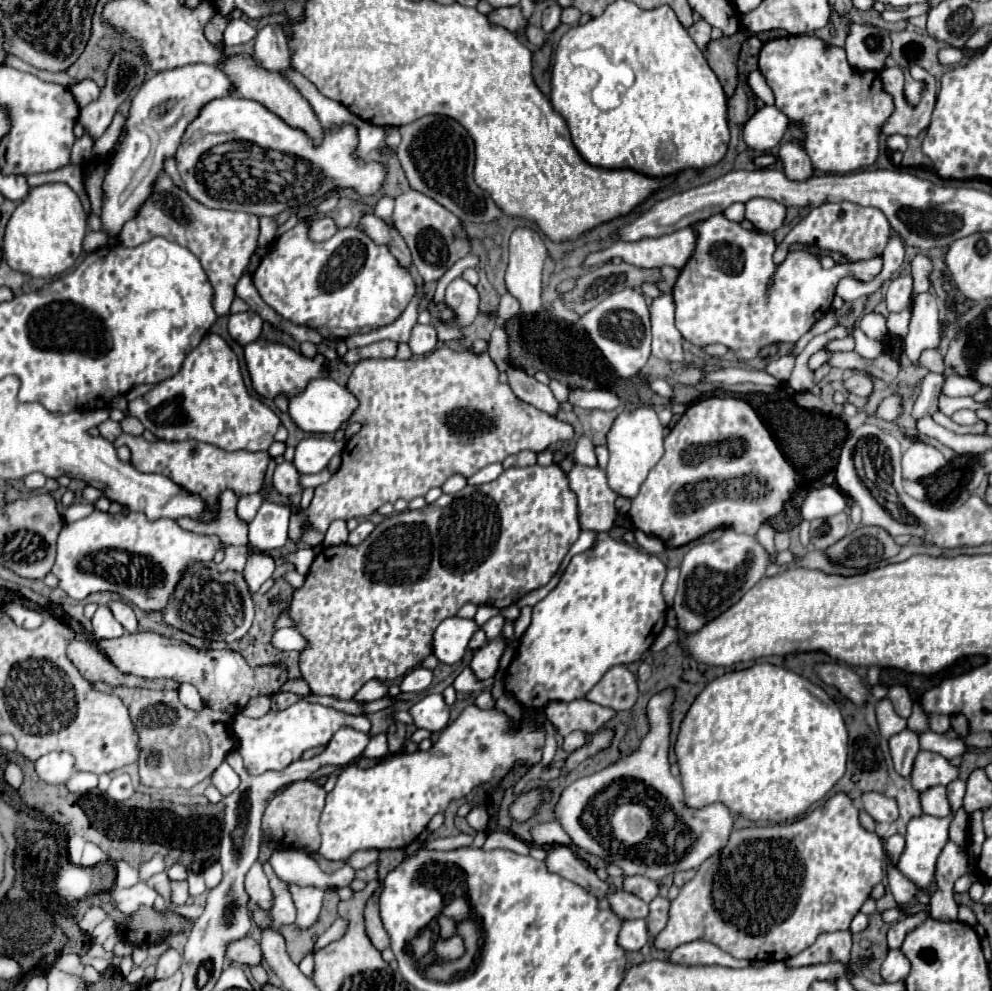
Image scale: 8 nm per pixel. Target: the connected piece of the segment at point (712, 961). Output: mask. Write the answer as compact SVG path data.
M691 941L671 951L671 961L679 965L723 965L723 967L747 967L751 961L741 961L721 951L717 945L707 941Z

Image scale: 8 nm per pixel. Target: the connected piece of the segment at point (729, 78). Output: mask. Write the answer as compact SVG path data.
M739 31L737 35L711 41L705 49L705 59L707 59L709 67L713 69L713 73L717 75L717 79L723 85L723 91L727 95L733 95L733 89L737 85L737 55L739 55L741 43L749 35L751 33L747 33L747 31Z

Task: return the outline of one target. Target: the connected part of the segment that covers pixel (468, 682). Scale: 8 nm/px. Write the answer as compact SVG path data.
M469 667L467 669L463 669L457 677L455 677L455 681L453 681L453 687L455 687L455 691L465 691L465 693L473 693L473 691L481 691L481 689L485 689L485 686L492 686L495 682L495 678L492 677L486 681L481 681L481 683L477 683L477 679L473 679L473 673L469 671Z

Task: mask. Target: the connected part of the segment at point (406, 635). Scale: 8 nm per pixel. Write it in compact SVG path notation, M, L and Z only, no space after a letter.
M553 463L549 467L541 467L541 465L531 465L531 467L513 467L513 469L505 469L495 481L485 483L485 485L477 485L471 487L467 485L465 489L461 489L457 495L441 495L435 503L425 505L419 511L403 511L403 513L393 513L389 517L385 517L375 529L373 535L369 535L369 539L365 539L365 543L357 545L357 547L349 547L349 545L335 545L335 547L325 547L313 561L311 571L307 575L305 587L297 589L291 601L291 609L289 609L289 617L293 617L297 621L297 631L301 635L307 637L309 647L301 653L301 673L303 679L309 683L313 693L319 695L331 695L331 697L339 697L339 699L353 699L355 693L361 689L363 683L371 681L371 679L383 679L383 681L391 681L397 677L403 677L411 667L415 667L417 663L421 663L429 653L431 653L431 637L433 631L437 629L437 625L447 619L457 615L457 611L461 609L463 603L475 603L475 605L493 605L497 609L503 609L507 605L517 603L523 595L527 595L529 591L535 591L543 585L549 583L549 579L557 573L563 557L567 555L567 551L571 549L571 545L579 539L581 527L579 527L579 519L577 519L577 497L575 493L569 489L569 479L563 473L563 469Z

